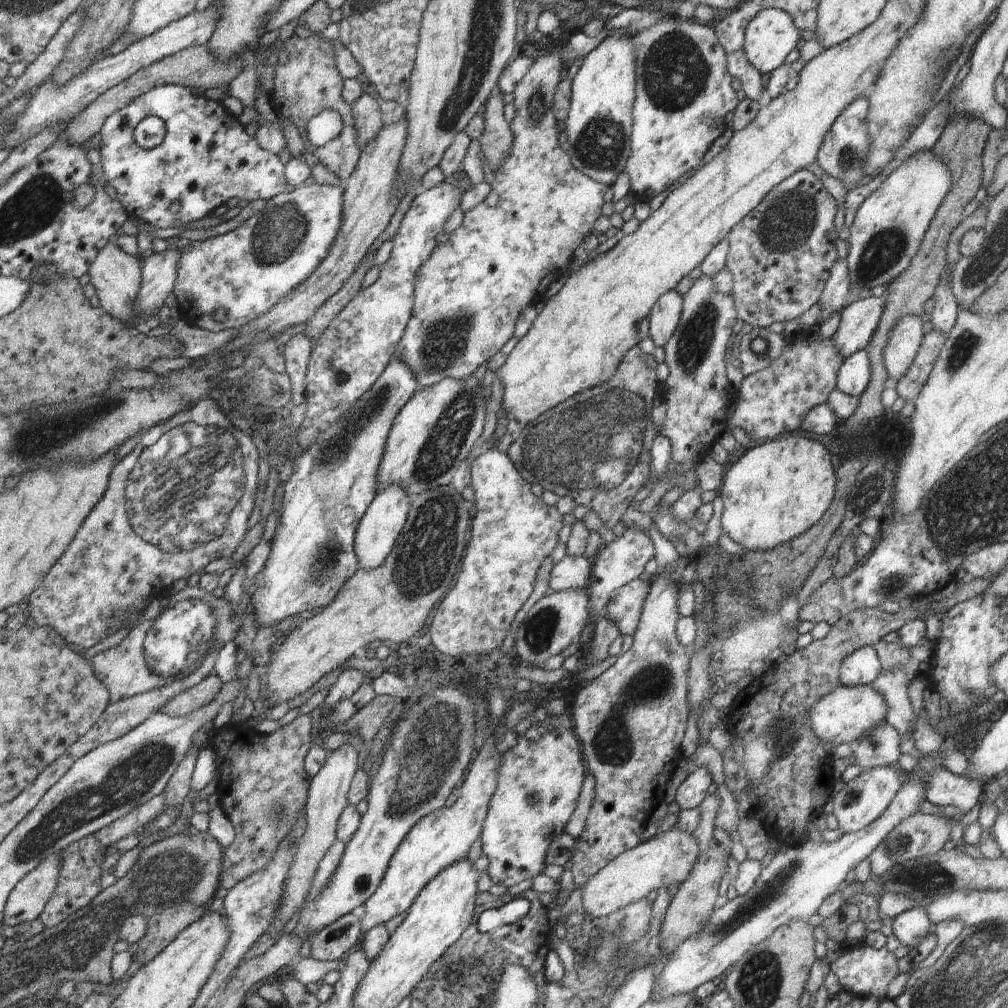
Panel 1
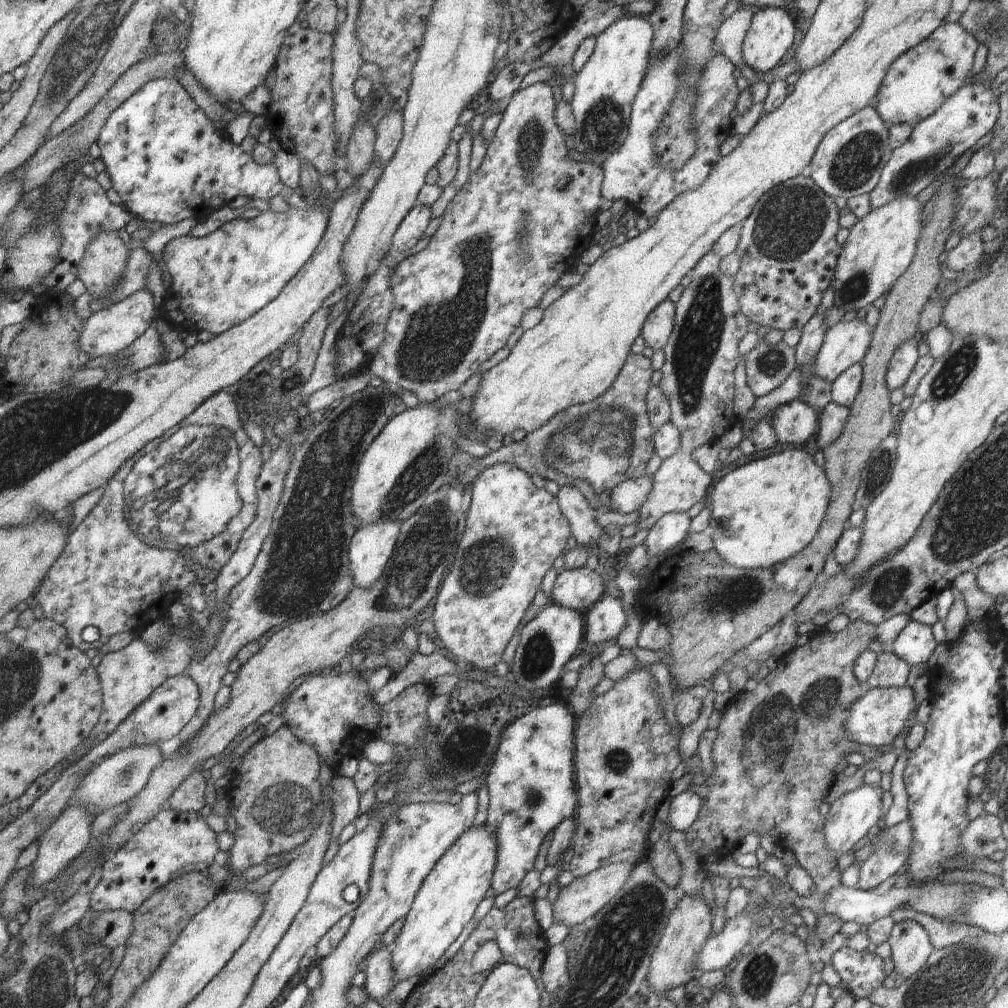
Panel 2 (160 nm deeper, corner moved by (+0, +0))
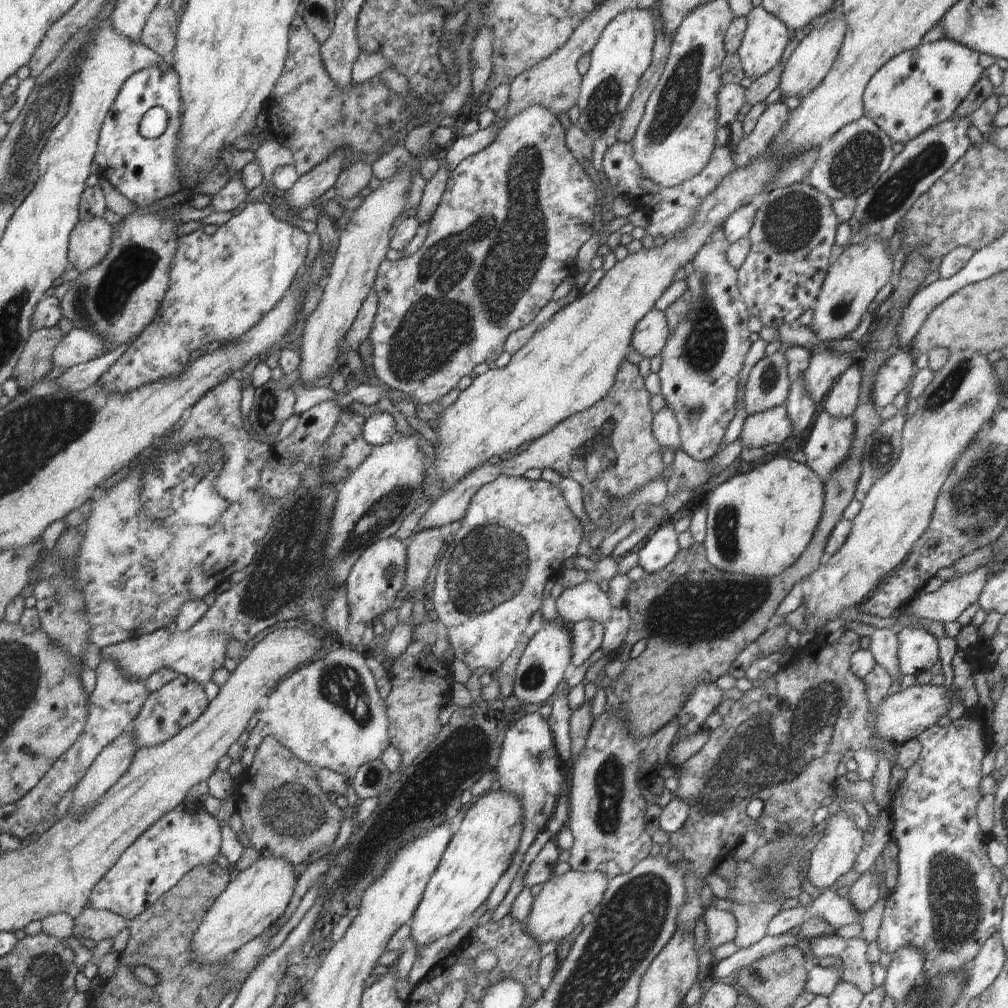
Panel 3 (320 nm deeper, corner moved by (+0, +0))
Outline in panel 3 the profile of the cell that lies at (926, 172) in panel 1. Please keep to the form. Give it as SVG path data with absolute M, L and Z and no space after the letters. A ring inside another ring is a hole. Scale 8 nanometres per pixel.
M876 237L857 238L827 270L815 298L812 323L809 325L820 340L842 340L858 328L864 312L871 309L870 304L876 294L892 276L893 257L889 256L888 242Z

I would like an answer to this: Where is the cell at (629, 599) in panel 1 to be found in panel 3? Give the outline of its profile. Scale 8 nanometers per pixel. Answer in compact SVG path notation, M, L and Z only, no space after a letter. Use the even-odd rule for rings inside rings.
M592 619L574 623L570 627L571 655L574 666L582 666L601 645L605 628Z

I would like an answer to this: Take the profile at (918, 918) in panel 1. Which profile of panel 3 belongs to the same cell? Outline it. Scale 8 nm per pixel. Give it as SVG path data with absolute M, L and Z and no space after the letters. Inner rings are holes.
M907 945L899 948L887 968L884 982L886 995L891 996L896 1004L909 996L909 992L918 984L922 976L925 958L923 953Z

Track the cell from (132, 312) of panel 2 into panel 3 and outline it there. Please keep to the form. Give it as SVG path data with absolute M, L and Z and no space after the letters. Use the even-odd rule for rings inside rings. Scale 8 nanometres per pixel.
M72 329L54 347L51 361L54 367L70 368L104 354L102 338L88 329Z

